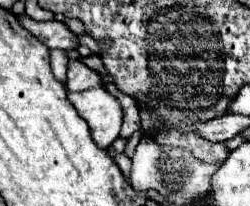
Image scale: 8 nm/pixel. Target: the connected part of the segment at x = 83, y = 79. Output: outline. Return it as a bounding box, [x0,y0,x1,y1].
[67,60,102,91]

